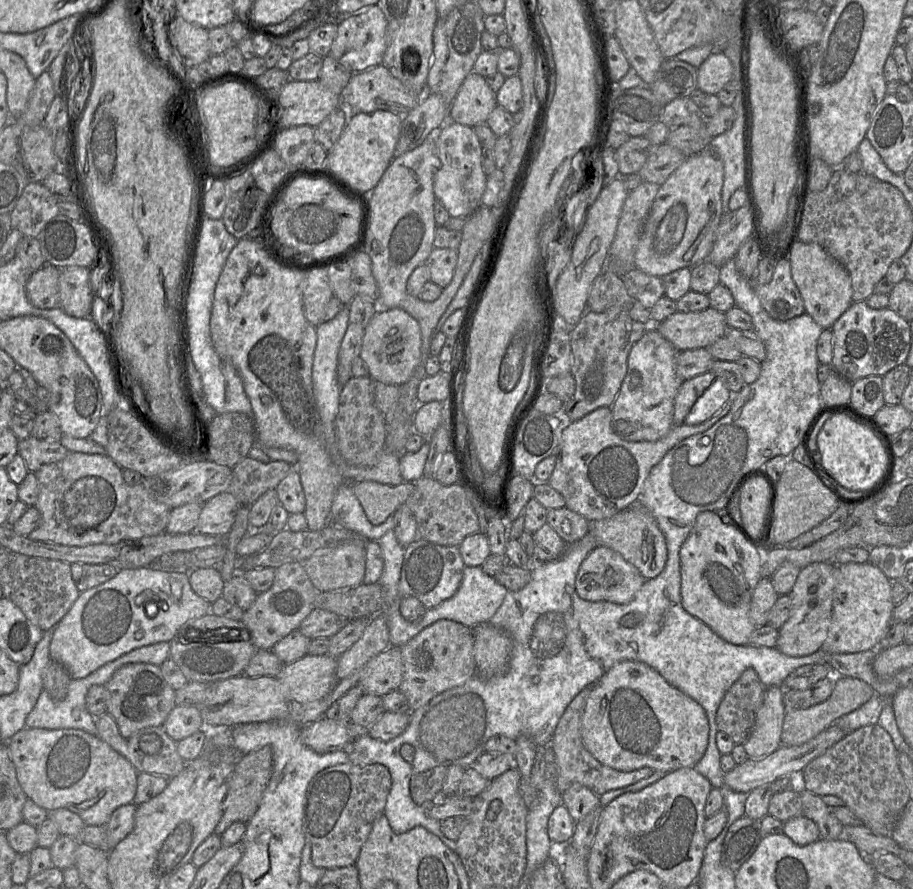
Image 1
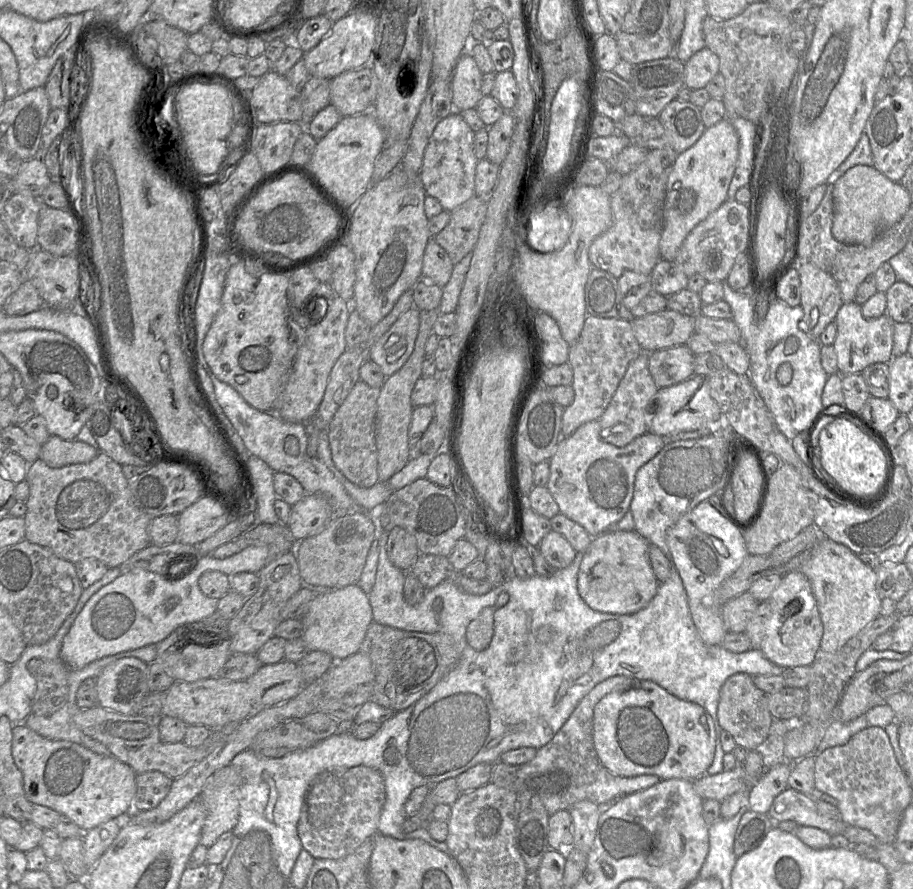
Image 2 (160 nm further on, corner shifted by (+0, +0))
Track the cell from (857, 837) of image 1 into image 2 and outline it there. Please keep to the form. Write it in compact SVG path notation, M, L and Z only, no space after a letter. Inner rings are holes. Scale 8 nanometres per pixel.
M787 788L774 799L769 811L774 822L792 820L800 826L811 826L830 835L842 835L847 826L841 817L828 817L821 814L816 806L815 797Z

